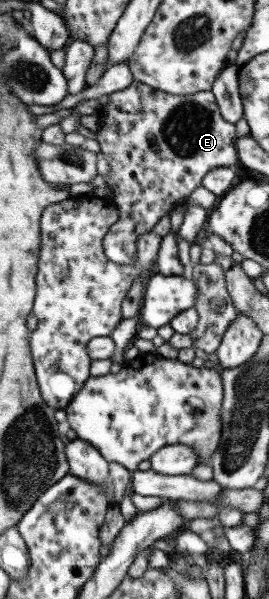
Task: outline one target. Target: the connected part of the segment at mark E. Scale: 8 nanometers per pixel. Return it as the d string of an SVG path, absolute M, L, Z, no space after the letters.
M133 80L130 85L123 90L112 92L108 95L108 101L102 106L102 111L95 118L95 126L97 131L96 141L99 143L100 152L110 166L110 177L106 179L105 186L113 194L113 203L115 204L118 216L117 221L110 225L110 228L106 231L106 234L102 237L103 253L110 262L116 264L132 264L136 258L136 241L138 236L148 232L152 229L154 224L158 222L161 216L164 216L177 204L180 198L186 198L195 188L201 185L202 177L212 169L219 166L233 166L237 160L237 152L233 141L235 140L235 127L228 122L225 122L220 114L218 114L218 107L210 90L196 92L194 94L182 94L174 95L168 94L159 90L154 90L144 83Z

